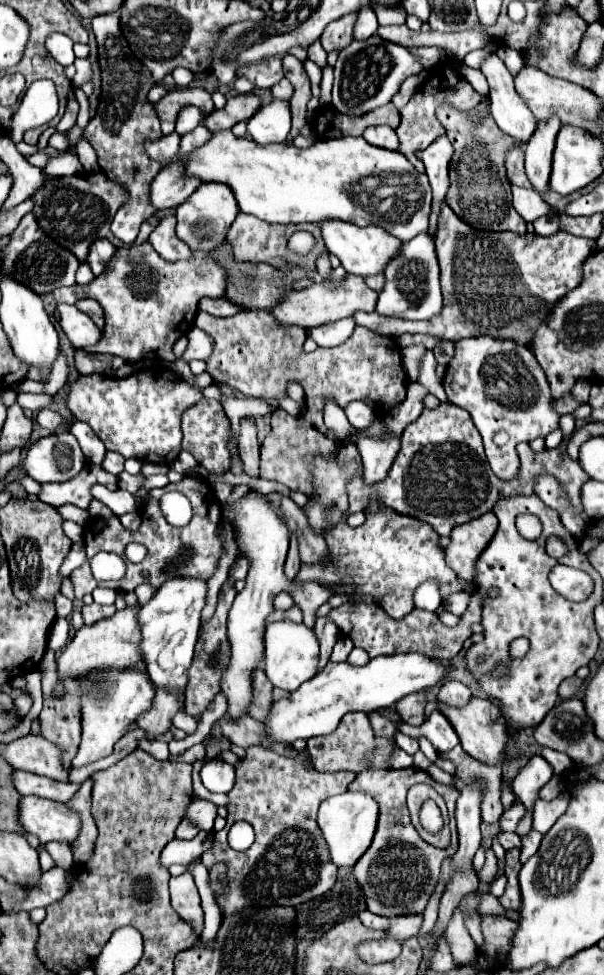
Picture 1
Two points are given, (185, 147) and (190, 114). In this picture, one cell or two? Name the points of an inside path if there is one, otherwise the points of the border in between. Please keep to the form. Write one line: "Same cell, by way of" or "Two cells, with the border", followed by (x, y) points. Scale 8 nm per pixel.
Two cells, with the border (181, 137), (194, 130), (197, 126), (199, 126), (200, 123), (202, 123)

